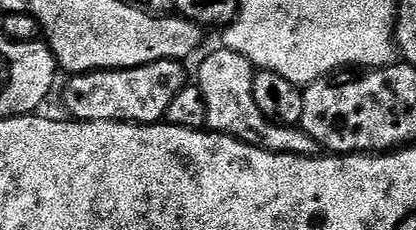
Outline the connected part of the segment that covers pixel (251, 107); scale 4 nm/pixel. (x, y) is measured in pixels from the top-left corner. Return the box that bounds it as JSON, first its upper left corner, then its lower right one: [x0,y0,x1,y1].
[196,48,320,157]

